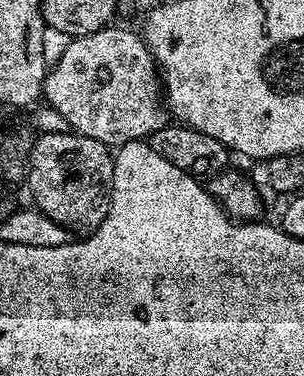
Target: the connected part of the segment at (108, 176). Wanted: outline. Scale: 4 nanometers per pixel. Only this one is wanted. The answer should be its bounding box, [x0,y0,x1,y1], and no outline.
[26,129,116,236]

